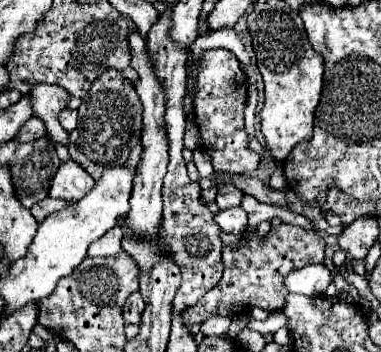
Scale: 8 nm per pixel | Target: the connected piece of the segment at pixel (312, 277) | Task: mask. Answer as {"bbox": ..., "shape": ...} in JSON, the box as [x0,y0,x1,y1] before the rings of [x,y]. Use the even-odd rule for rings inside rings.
{"bbox":[285,264,331,296],"shape":[[[311,264],[299,270],[293,270],[287,280],[285,288],[291,294],[305,294],[305,296],[323,296],[331,282],[329,268],[323,264]]]}

